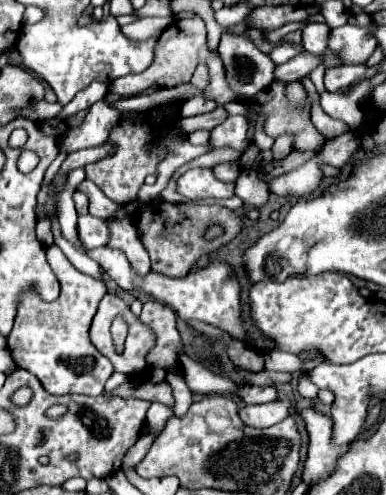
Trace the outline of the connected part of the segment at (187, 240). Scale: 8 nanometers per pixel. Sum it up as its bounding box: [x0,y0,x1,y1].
[134,201,244,277]

